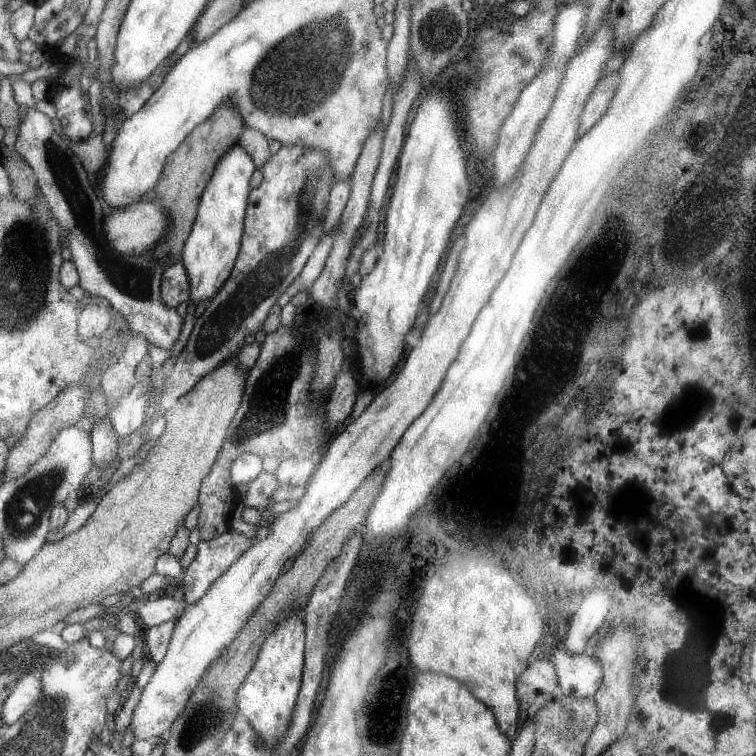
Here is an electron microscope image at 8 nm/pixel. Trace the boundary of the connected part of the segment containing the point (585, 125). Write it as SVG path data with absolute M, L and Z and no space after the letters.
M618 71L604 74L600 78L599 84L595 86L595 90L588 97L586 108L583 109L579 126L580 137L586 134L604 116L608 106L610 106L610 100L614 96L615 90L618 88L618 82L620 82Z

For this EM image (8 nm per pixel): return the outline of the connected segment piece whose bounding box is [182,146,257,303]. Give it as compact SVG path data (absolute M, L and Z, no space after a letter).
M234 146L232 150L228 150L228 153L220 158L211 184L207 186L200 201L199 216L195 218L191 236L184 246L182 261L190 280L190 299L196 303L214 297L235 268L246 220L250 176L257 167L254 166L254 161L242 146Z

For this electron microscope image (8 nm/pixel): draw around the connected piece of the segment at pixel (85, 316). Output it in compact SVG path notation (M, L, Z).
M94 298L93 302L84 308L80 314L79 330L80 340L85 343L94 336L102 338L104 331L111 326L109 302L102 298Z

